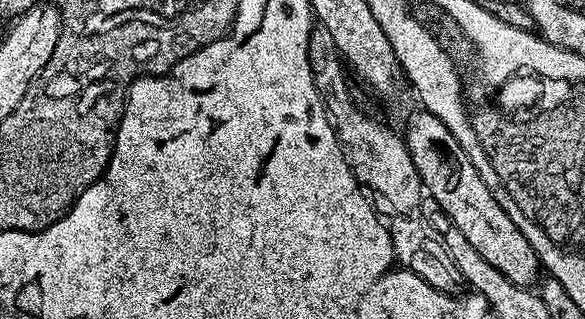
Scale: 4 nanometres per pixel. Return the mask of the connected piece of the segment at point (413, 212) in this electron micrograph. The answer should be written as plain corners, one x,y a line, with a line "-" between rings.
317,24
313,28
308,54
318,95
324,99
324,108
332,118
336,137
344,149
344,158
352,169
354,179
367,193
373,209
380,214
384,224
388,226
395,260
408,272
430,283
430,287
443,293
455,294
459,290
456,288
462,285
462,278
444,242
434,235
424,222
422,201
426,196
426,190
410,159
410,151
406,147
403,136
397,130
395,133
394,130
387,129
382,122
367,117
352,102
352,93
348,90
349,74
346,72
338,47
330,31
326,31
326,27

